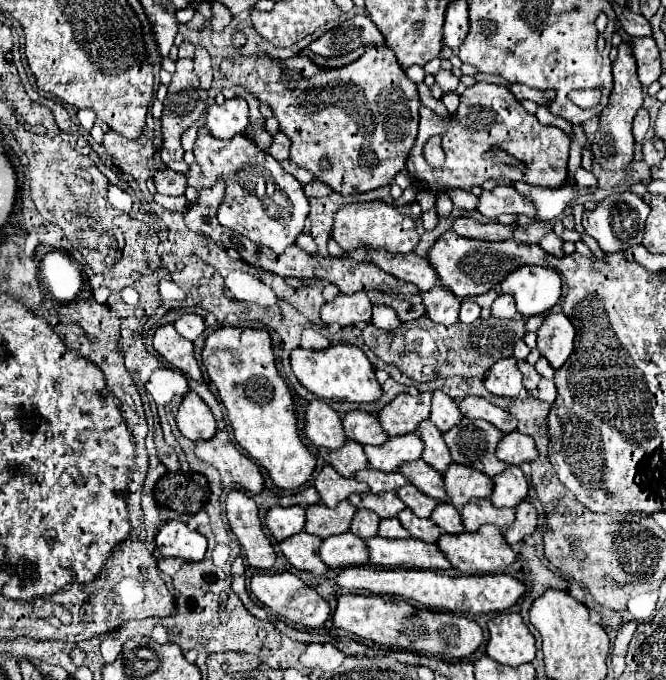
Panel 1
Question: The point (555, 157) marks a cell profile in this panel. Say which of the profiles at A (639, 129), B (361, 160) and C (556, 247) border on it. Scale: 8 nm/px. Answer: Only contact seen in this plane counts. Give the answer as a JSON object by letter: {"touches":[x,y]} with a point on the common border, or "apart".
{"A":"apart","B":{"touches":[415,138]},"C":"apart"}

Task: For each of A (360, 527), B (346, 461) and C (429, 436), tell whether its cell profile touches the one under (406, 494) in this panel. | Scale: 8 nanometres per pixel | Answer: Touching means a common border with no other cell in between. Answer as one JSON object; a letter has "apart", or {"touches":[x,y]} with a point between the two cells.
{"A":"apart","B":"apart","C":"apart"}

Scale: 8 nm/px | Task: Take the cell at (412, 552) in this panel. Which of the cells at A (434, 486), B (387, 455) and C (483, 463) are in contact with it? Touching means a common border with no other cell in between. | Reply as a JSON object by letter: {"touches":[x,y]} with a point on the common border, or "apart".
{"A":"apart","B":"apart","C":"apart"}

